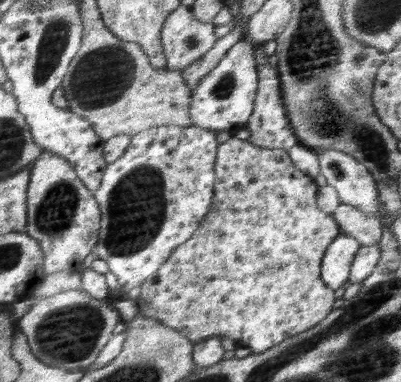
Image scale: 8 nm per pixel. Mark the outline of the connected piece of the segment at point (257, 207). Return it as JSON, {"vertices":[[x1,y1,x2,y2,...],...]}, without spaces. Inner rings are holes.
{"vertices":[[231,136,220,144,220,151,216,153,216,167,214,167,214,196,210,211,202,218,196,231,190,236,188,241,176,247,172,255,162,263,156,273,150,275,140,285,140,295,136,298,137,311,144,315,146,319,154,319,165,327,177,330,193,342,208,338,230,338,236,343,242,339,240,346,250,347,254,353,264,353,271,347,278,346,285,339,304,331,311,330,312,327,319,326,319,323,334,309,334,301,339,301,339,297,334,297,334,290,325,284,320,277,321,261,323,255,330,245,340,235,338,224,330,215,322,212,318,208,318,185,314,183,314,178,304,175,300,169,294,167,290,161,288,150,270,149,256,146,250,140,241,140,236,136]]}

